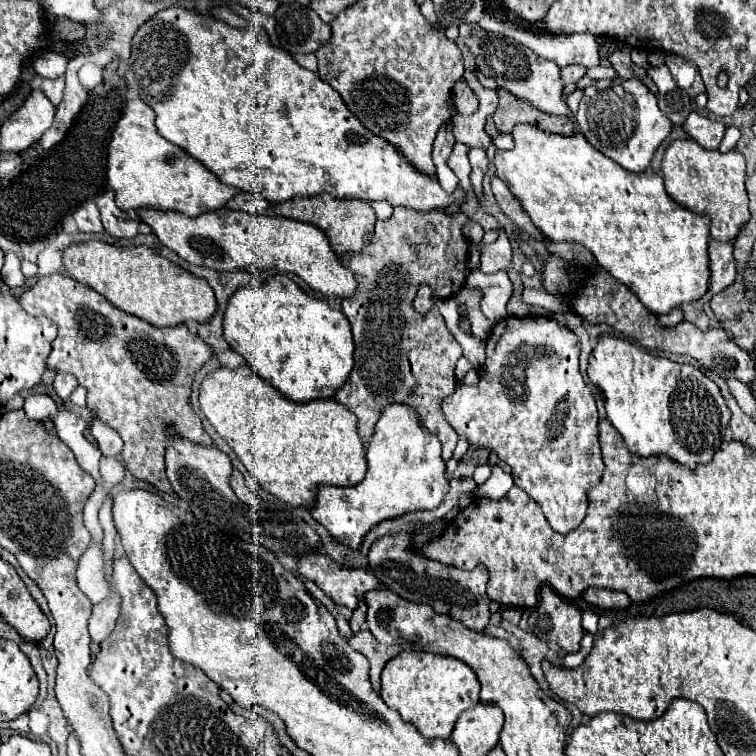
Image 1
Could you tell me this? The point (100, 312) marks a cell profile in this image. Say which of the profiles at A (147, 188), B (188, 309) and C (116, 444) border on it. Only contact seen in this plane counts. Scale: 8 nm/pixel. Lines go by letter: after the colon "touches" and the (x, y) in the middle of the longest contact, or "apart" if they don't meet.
A: apart
B: touches (125, 311)
C: touches (116, 431)

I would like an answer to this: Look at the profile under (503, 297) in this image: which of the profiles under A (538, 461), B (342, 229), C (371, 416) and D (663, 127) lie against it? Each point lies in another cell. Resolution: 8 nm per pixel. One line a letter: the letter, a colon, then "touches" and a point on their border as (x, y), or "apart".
A: touches (500, 320)
B: apart
C: touches (465, 278)
D: apart

